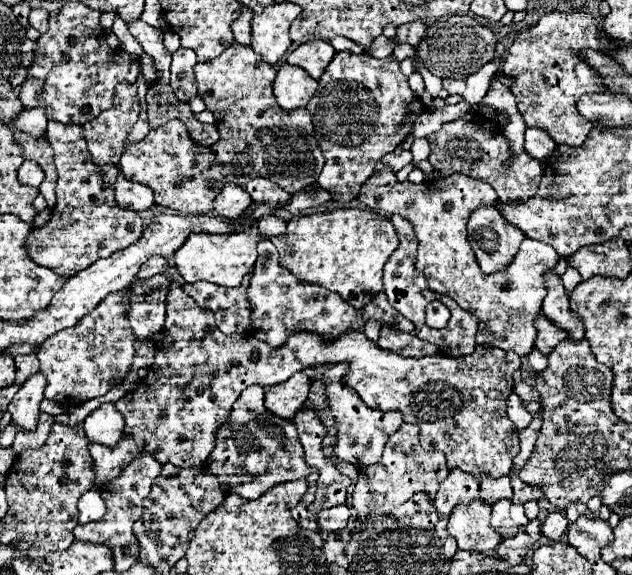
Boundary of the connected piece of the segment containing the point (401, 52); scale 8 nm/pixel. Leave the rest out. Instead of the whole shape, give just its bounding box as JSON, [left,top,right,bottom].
[392,44,416,63]

